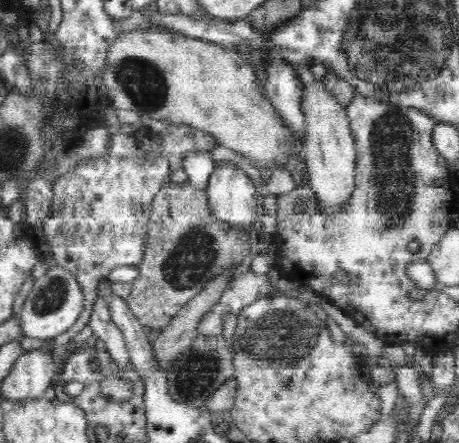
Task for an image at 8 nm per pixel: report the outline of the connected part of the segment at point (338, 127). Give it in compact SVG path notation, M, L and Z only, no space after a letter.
M294 66L301 88L301 112L304 113L304 159L309 183L324 214L336 214L352 196L355 187L356 146L345 108L327 92L323 82L316 82L309 66Z

